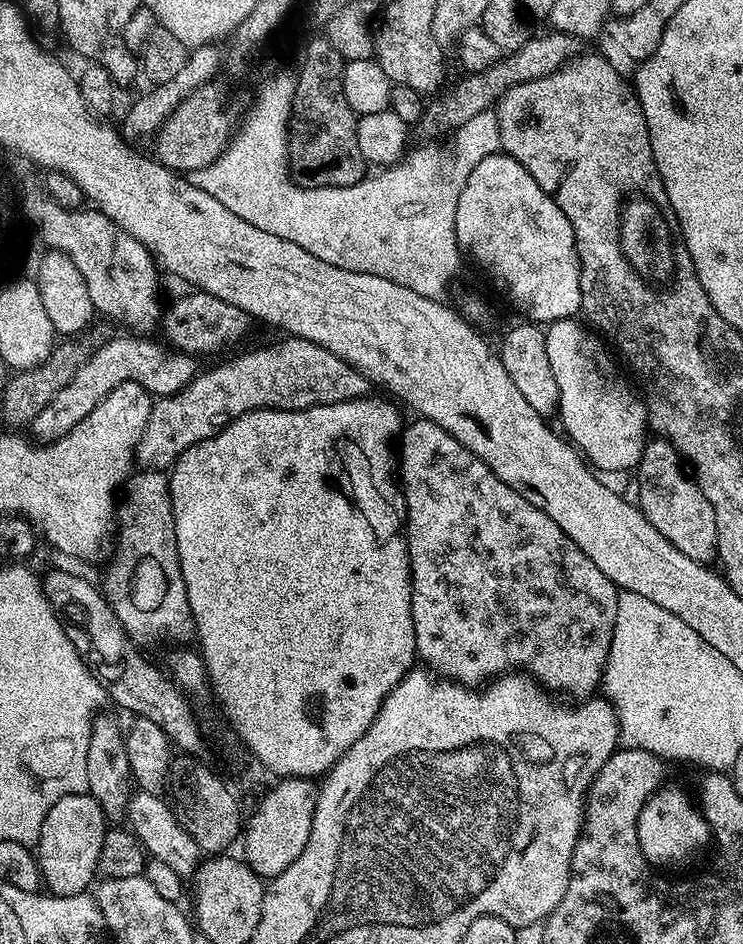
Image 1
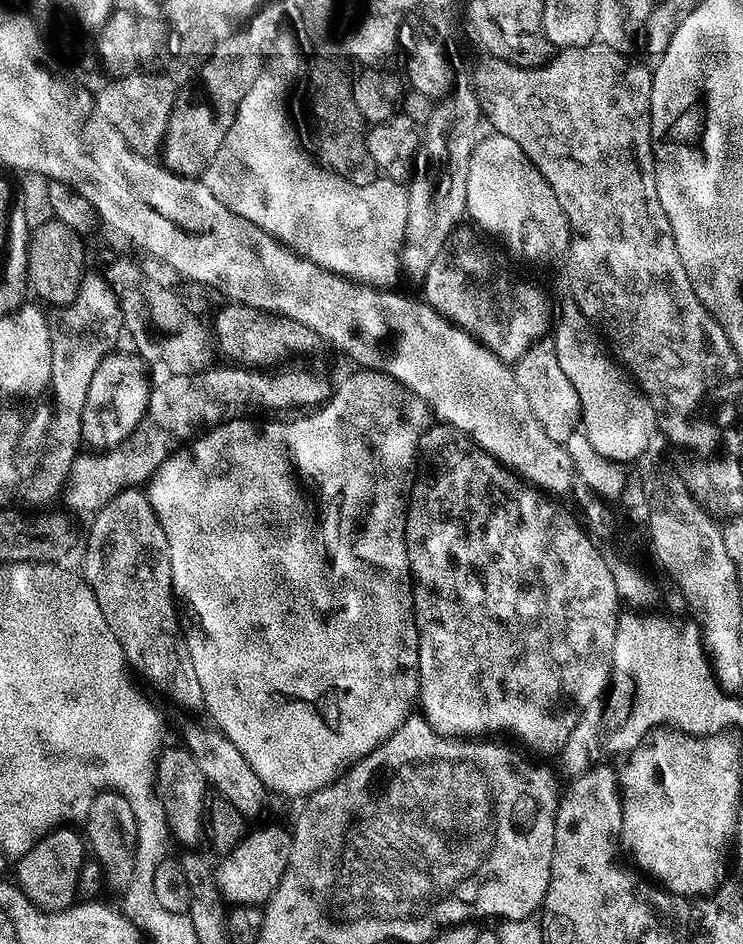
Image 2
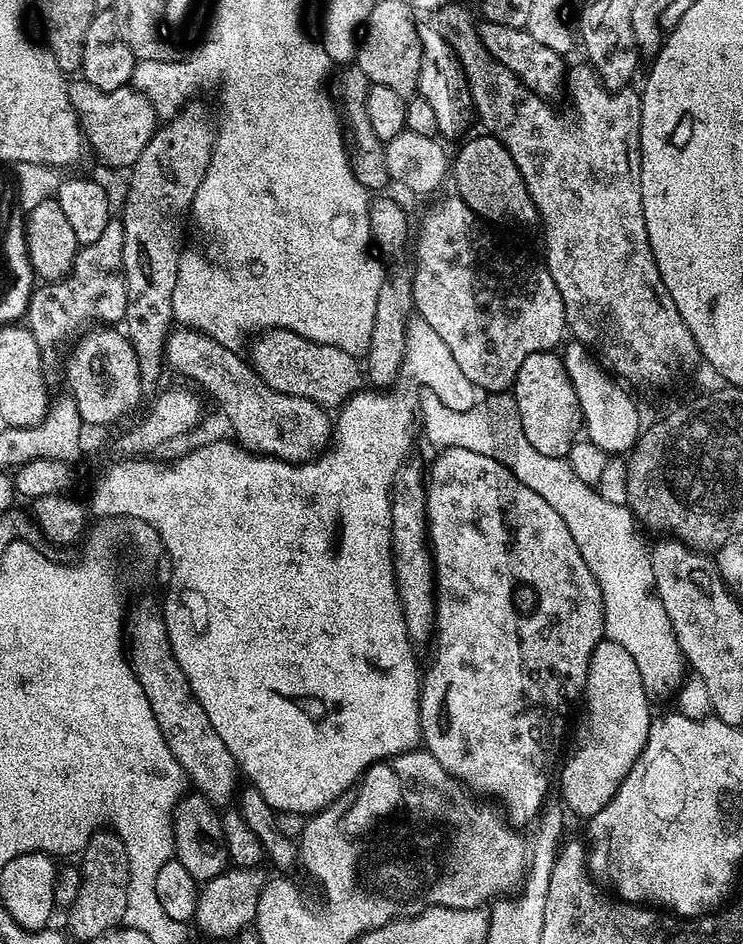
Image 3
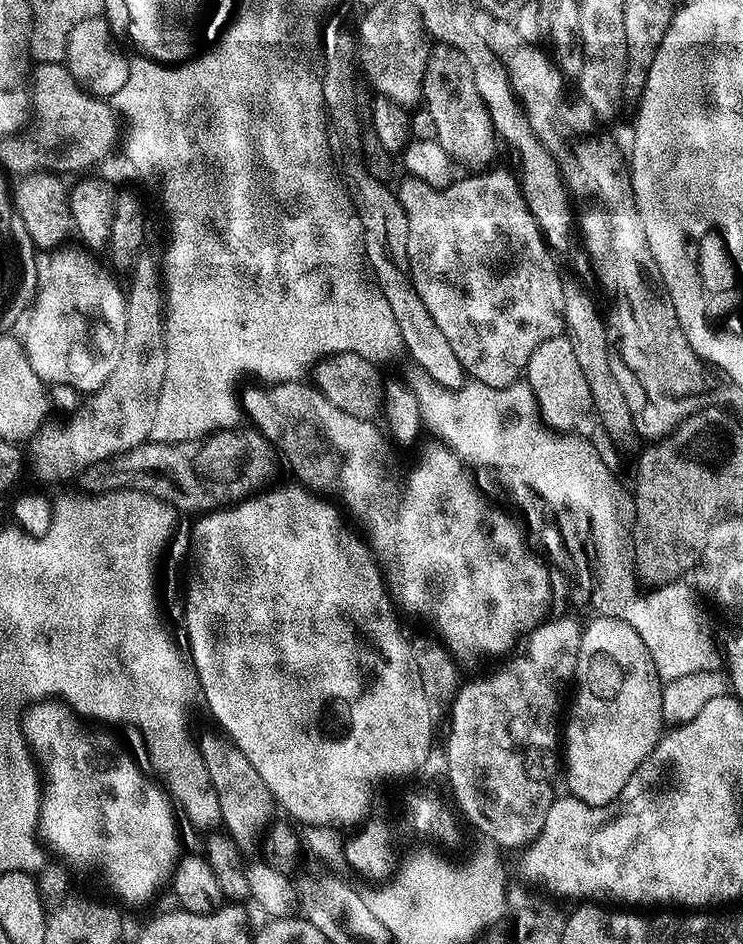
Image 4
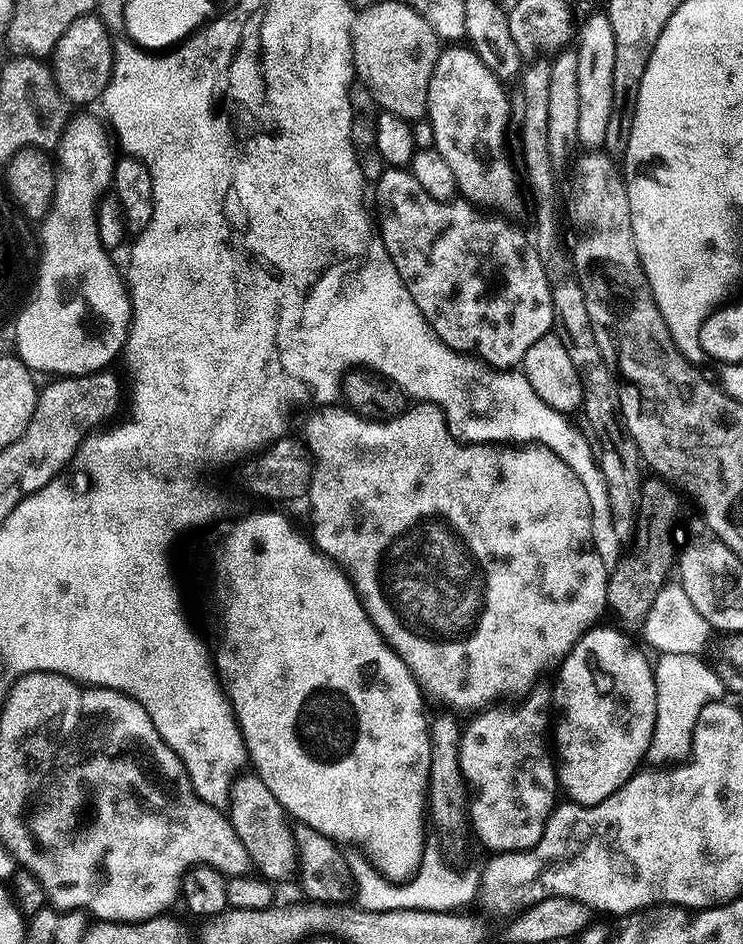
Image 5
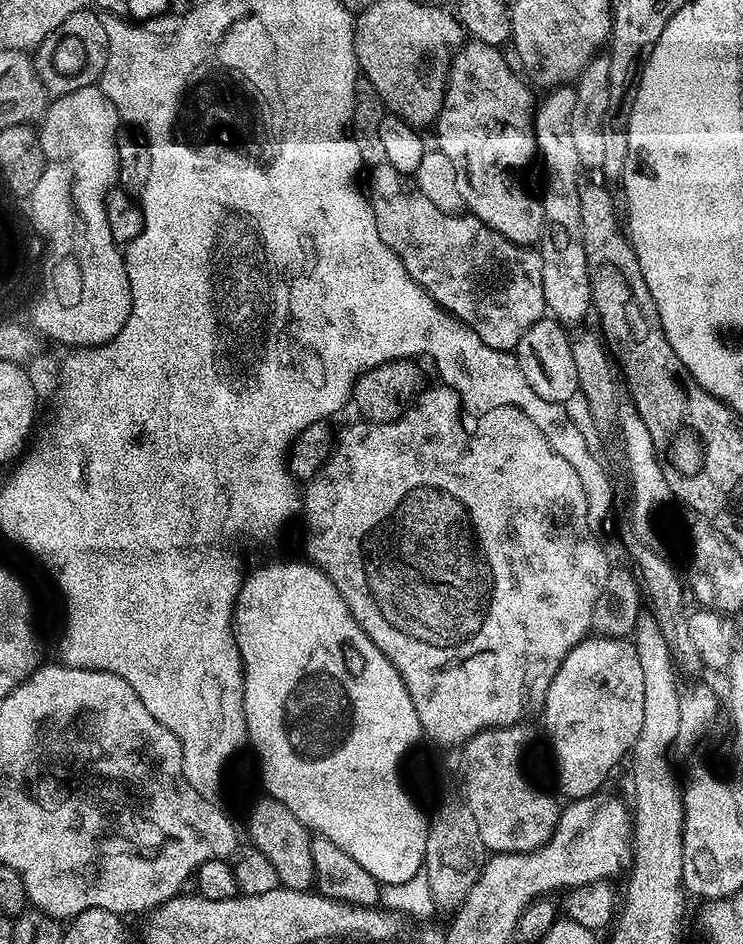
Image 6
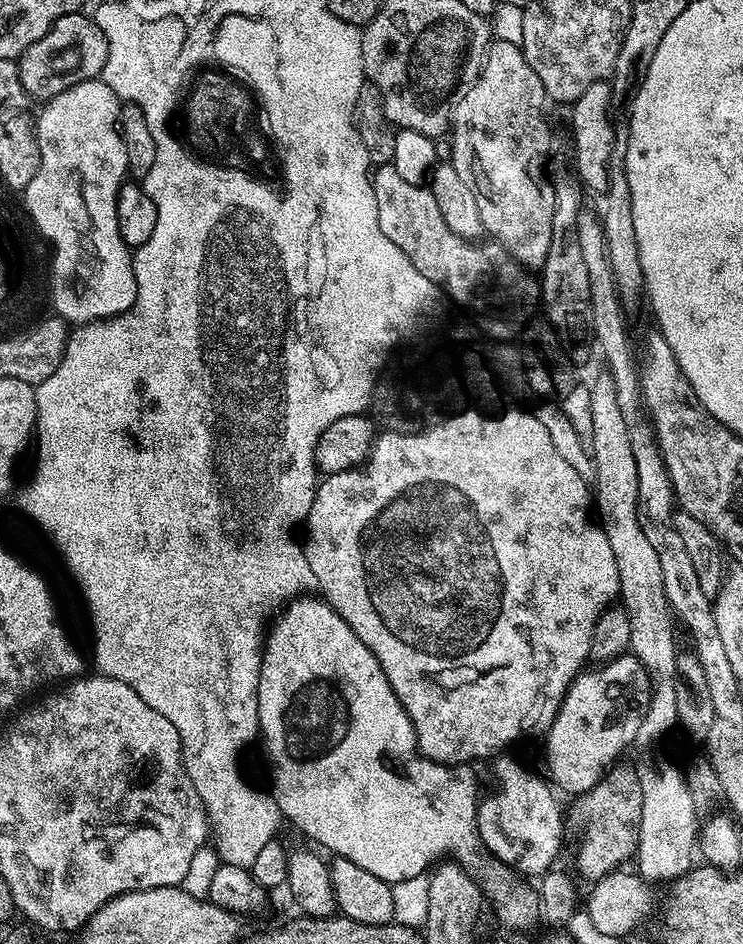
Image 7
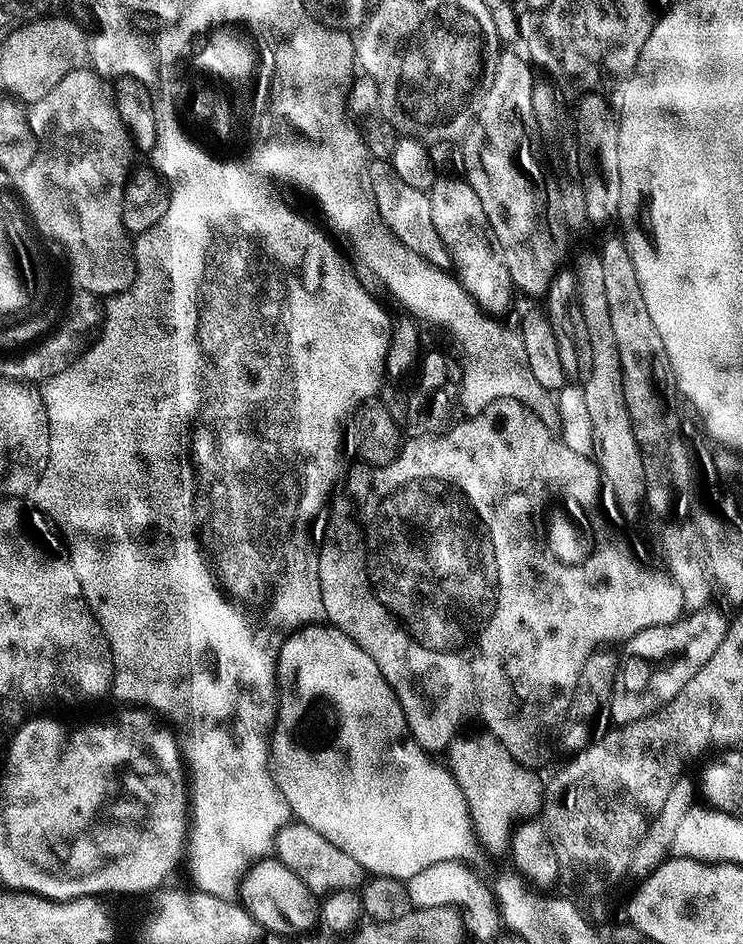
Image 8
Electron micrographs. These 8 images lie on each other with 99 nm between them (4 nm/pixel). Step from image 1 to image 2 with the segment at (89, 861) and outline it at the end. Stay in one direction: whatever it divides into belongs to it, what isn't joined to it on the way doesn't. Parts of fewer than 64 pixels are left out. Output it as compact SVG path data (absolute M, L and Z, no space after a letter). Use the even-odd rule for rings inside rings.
M61 826L39 840L30 851L19 857L14 864L15 883L24 891L26 898L44 912L60 912L71 908L78 896L80 871L86 859L86 840L76 836L72 826Z

